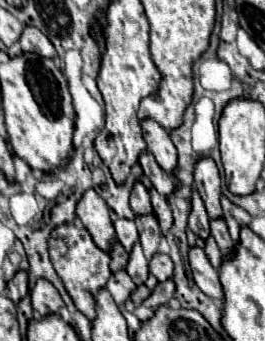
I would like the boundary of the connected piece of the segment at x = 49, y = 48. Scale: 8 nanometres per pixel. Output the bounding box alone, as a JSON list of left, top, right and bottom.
[19,26,57,60]

